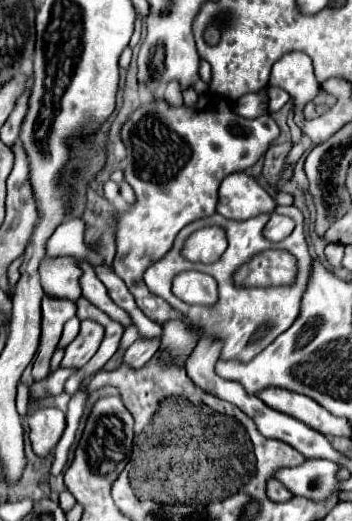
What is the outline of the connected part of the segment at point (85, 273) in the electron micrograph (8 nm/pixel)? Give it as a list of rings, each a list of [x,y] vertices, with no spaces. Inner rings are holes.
[[[78,260],[78,268],[82,270],[82,278],[80,278],[80,286],[82,286],[82,296],[86,300],[90,300],[96,308],[100,308],[102,312],[106,312],[112,320],[120,322],[124,328],[132,326],[132,318],[130,314],[126,314],[122,308],[118,308],[106,294],[106,288],[102,284],[102,280],[96,276],[96,270],[92,264],[88,264],[88,260]]]

